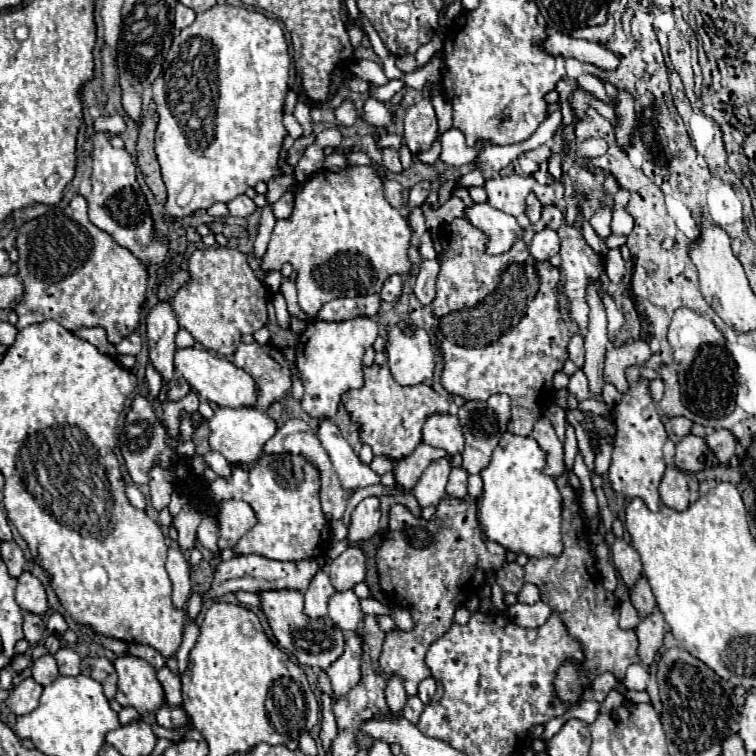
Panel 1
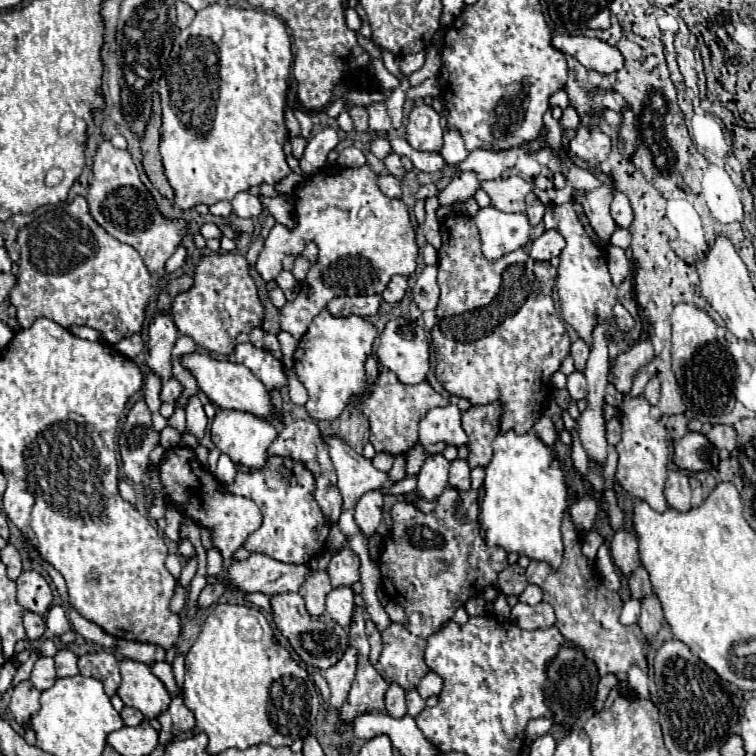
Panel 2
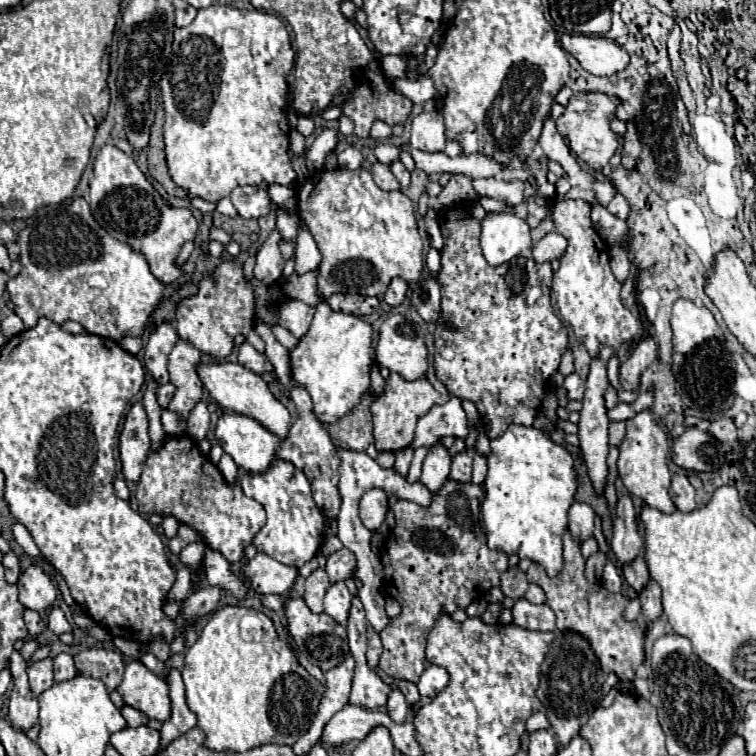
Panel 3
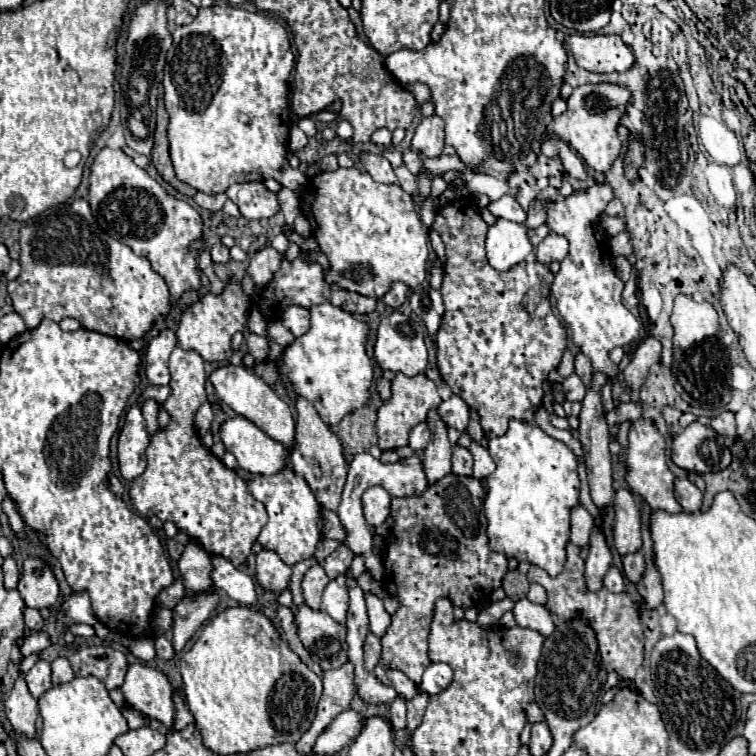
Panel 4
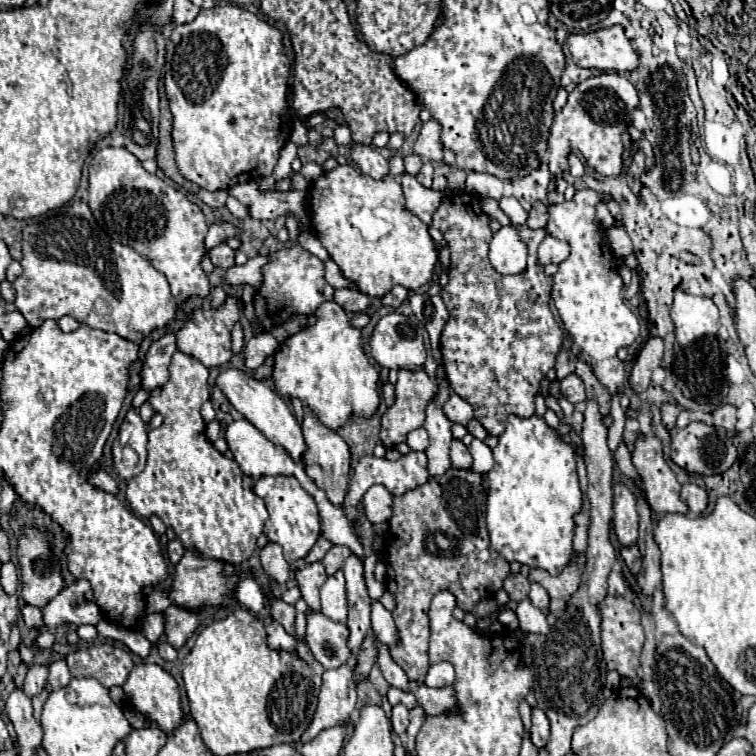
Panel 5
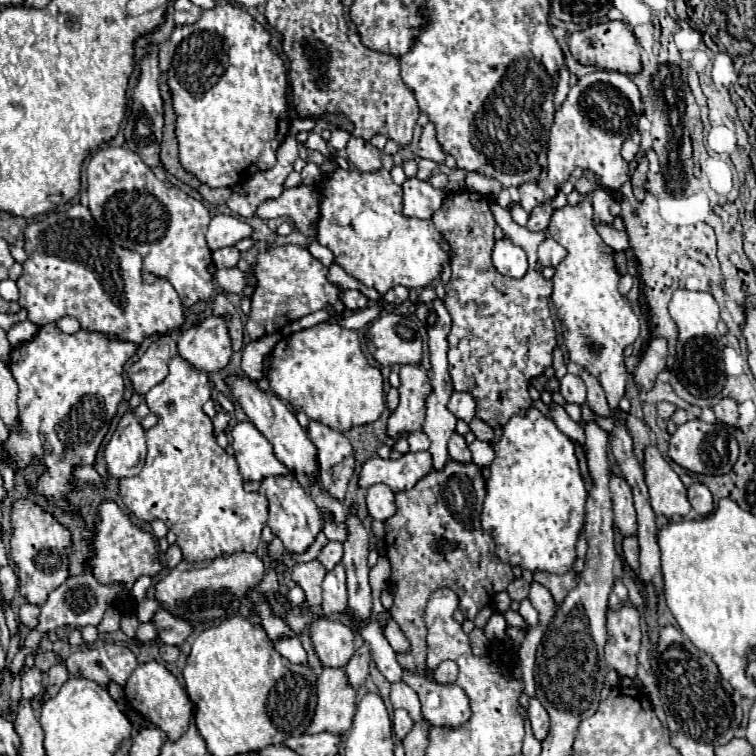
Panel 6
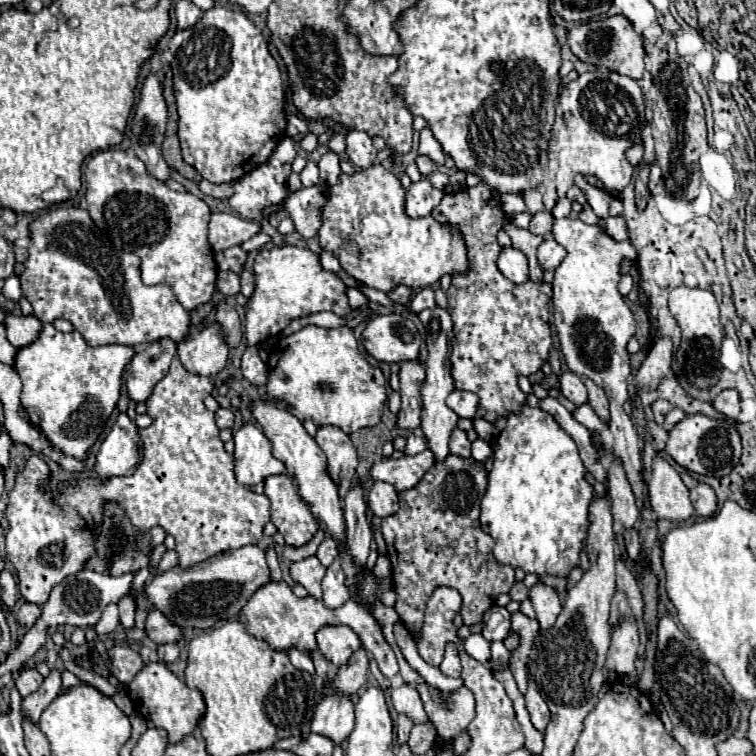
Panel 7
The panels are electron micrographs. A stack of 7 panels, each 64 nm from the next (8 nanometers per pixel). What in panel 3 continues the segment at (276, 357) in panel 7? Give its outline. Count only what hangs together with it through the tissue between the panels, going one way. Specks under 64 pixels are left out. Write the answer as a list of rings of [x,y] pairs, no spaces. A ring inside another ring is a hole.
[[[320,302],[316,306],[316,314],[314,314],[308,334],[302,336],[300,342],[290,350],[292,378],[310,394],[310,398],[314,402],[314,414],[324,424],[332,424],[332,422],[340,420],[346,412],[350,412],[362,400],[362,394],[370,388],[372,364],[374,364],[374,360],[372,360],[372,326],[354,314],[344,314],[344,312],[332,310],[326,302]]]

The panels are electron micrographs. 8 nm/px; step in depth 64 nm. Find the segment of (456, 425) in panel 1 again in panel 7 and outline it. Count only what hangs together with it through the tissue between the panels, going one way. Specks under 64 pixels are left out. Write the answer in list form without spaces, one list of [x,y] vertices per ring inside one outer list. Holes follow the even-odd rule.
[[[454,390],[448,396],[448,406],[456,410],[460,418],[474,418],[476,406],[478,406],[478,396],[474,392],[464,392],[464,390]],[[410,434],[410,436],[408,436],[408,444],[406,444],[404,452],[406,452],[406,454],[410,454],[410,456],[414,456],[414,454],[418,454],[418,452],[426,450],[426,448],[428,448],[428,444],[426,444],[426,438]]]

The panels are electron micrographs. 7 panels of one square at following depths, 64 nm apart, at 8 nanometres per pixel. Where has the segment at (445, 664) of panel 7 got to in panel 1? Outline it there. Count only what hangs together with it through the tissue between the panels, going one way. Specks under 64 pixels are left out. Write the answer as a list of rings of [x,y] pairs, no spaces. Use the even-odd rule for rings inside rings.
[[[430,676],[430,678],[424,678],[422,682],[420,682],[420,686],[418,686],[418,696],[420,696],[420,700],[424,702],[424,704],[428,704],[430,702],[430,698],[434,696],[434,692],[436,692],[436,680]]]

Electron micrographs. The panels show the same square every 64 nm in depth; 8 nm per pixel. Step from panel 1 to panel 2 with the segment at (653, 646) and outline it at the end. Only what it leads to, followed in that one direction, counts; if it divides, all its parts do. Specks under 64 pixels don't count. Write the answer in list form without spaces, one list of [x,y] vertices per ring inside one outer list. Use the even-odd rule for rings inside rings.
[[[656,594],[644,596],[638,626],[642,628],[642,634],[646,636],[646,640],[652,640],[652,636],[658,632],[658,628],[662,624],[664,624],[664,614],[662,614],[662,606],[660,606],[658,596]]]

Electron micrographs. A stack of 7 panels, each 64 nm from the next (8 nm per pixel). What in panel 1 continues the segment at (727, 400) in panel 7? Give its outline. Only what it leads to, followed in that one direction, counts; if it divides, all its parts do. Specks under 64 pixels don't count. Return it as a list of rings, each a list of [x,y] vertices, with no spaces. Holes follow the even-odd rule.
[[[714,430],[710,436],[706,436],[708,446],[714,450],[716,458],[720,460],[720,464],[730,462],[730,458],[734,456],[734,448],[736,448],[736,438],[730,430]]]

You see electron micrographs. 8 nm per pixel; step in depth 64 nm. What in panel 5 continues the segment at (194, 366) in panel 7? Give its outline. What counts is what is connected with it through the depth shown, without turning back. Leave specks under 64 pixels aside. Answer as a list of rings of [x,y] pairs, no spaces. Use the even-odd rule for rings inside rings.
[[[226,298],[218,310],[194,310],[188,324],[178,332],[178,350],[200,360],[206,368],[216,368],[226,364],[232,358],[230,350],[230,330],[238,320],[238,302],[236,298]]]

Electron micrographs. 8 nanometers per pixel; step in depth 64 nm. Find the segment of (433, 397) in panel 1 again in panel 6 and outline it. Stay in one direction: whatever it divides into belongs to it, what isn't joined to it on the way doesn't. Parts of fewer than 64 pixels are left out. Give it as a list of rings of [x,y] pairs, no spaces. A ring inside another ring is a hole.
[[[416,364],[400,366],[400,406],[388,420],[388,434],[396,436],[402,432],[422,430],[424,402],[430,394],[430,380],[426,372]]]

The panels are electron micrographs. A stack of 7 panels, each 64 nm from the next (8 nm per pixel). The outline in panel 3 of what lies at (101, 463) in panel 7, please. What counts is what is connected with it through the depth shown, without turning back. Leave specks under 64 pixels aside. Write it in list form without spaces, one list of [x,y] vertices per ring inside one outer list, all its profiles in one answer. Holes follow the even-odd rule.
[[[136,402],[124,422],[120,432],[120,460],[122,474],[128,482],[138,482],[142,474],[144,460],[150,452],[150,436],[148,436],[148,418],[144,406]]]

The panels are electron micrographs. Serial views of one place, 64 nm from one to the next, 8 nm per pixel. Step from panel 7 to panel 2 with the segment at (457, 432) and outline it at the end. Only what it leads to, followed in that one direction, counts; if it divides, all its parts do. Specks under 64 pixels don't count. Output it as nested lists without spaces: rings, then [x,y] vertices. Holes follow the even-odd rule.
[[[456,458],[450,466],[450,478],[448,478],[448,484],[450,486],[458,486],[460,490],[468,490],[470,488],[470,466],[468,466],[468,460],[460,460]]]

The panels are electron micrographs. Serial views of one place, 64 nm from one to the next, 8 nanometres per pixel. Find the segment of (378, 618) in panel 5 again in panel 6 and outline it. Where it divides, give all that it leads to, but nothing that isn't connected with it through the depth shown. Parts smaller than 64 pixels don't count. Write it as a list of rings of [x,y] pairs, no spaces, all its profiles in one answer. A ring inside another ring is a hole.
[[[394,620],[388,622],[388,626],[384,628],[384,634],[386,634],[386,640],[390,642],[390,646],[394,648],[394,652],[400,652],[400,654],[410,652],[410,642],[408,642],[408,638],[404,636],[404,632],[400,630],[400,626]]]

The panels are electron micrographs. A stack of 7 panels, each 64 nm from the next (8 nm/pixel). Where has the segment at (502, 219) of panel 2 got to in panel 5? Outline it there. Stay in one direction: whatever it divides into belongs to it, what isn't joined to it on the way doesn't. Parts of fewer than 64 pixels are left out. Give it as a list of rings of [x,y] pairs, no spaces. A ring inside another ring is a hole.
[[[504,226],[490,242],[490,264],[500,274],[520,274],[526,270],[526,244],[512,226]]]

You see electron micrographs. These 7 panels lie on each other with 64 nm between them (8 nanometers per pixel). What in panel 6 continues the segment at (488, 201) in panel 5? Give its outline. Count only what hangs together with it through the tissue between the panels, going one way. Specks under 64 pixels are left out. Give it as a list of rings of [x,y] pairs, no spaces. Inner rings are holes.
[[[492,204],[492,214],[494,214],[498,226],[504,230],[504,234],[506,234],[516,246],[520,246],[520,248],[526,252],[528,262],[530,262],[530,268],[532,268],[532,270],[538,268],[538,266],[536,266],[536,262],[538,262],[538,258],[536,258],[536,248],[538,248],[538,244],[546,238],[546,234],[544,234],[544,232],[530,232],[528,228],[518,226],[518,224],[510,218],[510,212],[504,210],[504,208],[500,208],[498,204]]]

